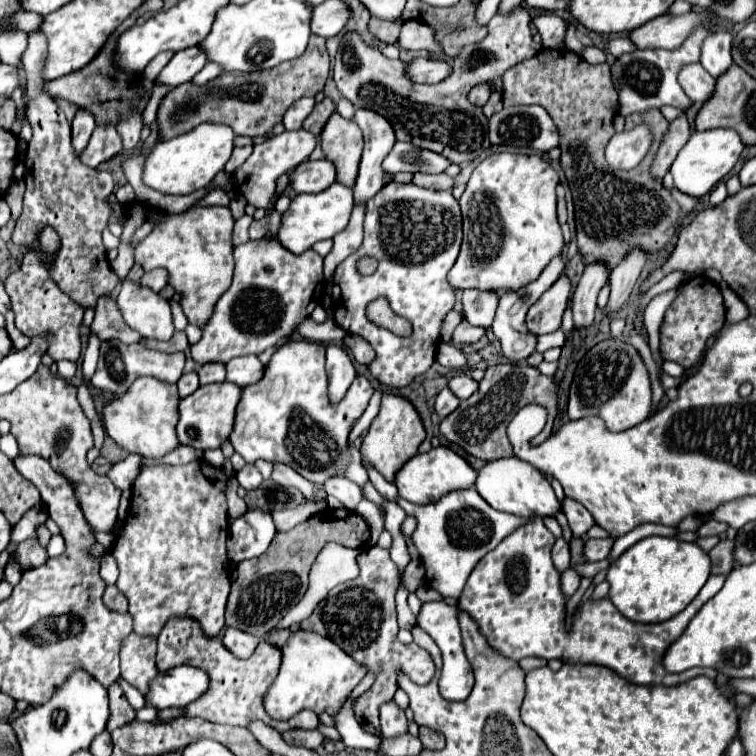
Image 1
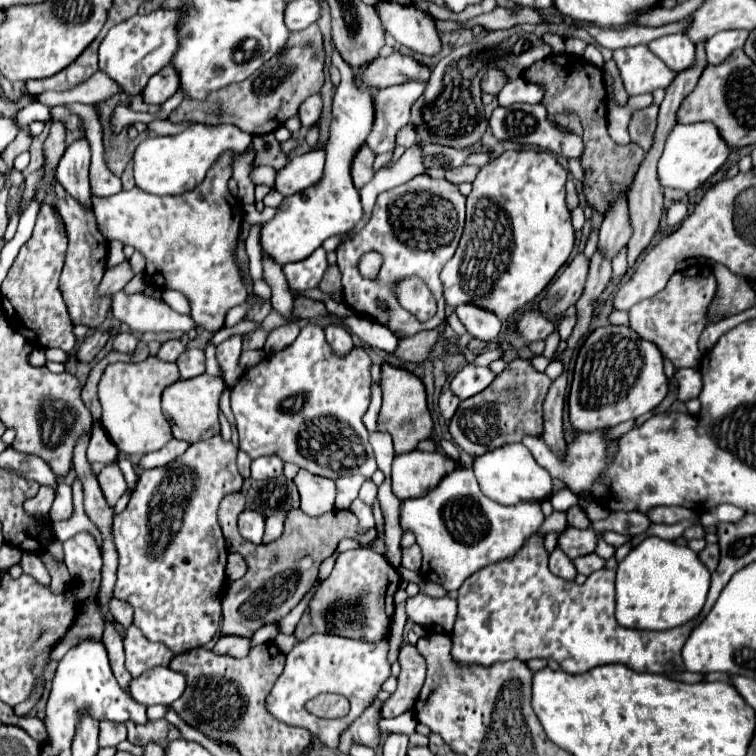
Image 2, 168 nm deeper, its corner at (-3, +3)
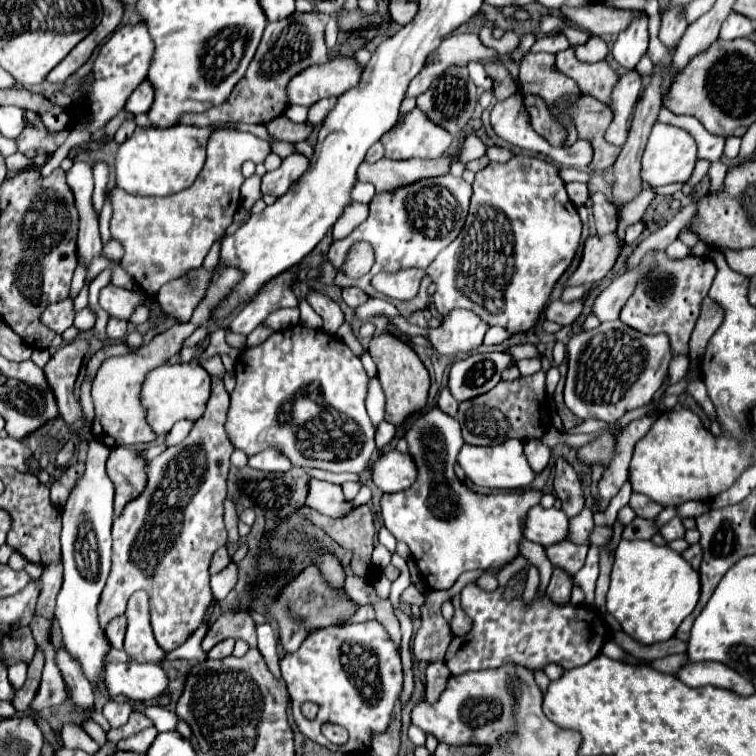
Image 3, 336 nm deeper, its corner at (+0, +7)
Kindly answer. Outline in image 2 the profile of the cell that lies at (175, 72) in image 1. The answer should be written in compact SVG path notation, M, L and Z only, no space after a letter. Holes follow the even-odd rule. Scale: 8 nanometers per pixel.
M167 64L167 68L163 68L155 76L151 76L151 80L147 82L147 86L143 90L143 98L145 98L145 102L151 102L151 104L163 104L177 90L179 90L179 78L175 78L175 68L171 68L171 64Z

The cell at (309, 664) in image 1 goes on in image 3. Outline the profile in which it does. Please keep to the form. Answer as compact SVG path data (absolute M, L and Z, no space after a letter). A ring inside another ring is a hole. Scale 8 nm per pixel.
M368 620L362 624L348 624L348 626L328 626L324 630L318 628L302 642L302 646L292 656L284 656L280 660L280 670L282 670L282 678L288 686L288 694L290 694L290 702L292 702L292 716L294 716L298 730L312 742L316 742L332 752L342 752L342 754L362 754L362 752L366 754L366 750L370 750L372 734L386 732L386 728L390 724L390 714L402 692L402 682L404 682L398 646L392 642L390 634L378 620ZM304 702L318 704L318 716L314 722L306 720L302 716L300 706ZM326 722L344 726L350 734L348 744L336 746L330 740L326 740L324 734L320 732L322 724L326 724Z

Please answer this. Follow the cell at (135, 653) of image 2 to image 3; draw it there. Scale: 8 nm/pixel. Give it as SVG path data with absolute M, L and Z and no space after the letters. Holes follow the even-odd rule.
M136 592L128 600L128 608L124 612L128 620L124 650L136 662L160 662L166 654L158 642L154 640L152 626L150 626L150 610L148 610L148 594Z

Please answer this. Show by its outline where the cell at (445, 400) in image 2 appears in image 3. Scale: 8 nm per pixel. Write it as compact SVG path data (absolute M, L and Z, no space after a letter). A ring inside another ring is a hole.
M444 388L444 390L440 392L440 396L438 396L438 406L440 406L440 410L446 412L448 416L456 416L456 412L458 412L458 400L454 400L454 396L450 394L448 388Z

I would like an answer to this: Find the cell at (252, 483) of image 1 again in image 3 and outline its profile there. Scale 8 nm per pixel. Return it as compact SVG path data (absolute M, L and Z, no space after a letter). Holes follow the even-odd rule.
M268 448L256 456L252 456L248 460L250 468L256 470L266 470L266 472L288 472L288 468L292 468L290 460L276 448Z

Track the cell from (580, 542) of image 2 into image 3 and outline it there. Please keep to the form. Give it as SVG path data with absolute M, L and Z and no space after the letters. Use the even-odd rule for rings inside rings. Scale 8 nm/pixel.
M536 508L528 510L524 518L524 538L538 542L542 546L550 546L554 542L562 542L568 536L568 518L562 510L556 508Z

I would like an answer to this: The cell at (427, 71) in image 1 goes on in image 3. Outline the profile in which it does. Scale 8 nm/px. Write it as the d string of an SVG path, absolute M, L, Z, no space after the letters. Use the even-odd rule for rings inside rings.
M336 58L318 66L308 66L288 82L290 104L310 108L322 98L342 96L358 84L362 70L354 58Z

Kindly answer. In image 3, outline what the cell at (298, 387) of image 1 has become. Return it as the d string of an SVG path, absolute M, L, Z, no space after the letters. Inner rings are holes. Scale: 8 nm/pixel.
M298 324L296 328L288 328L284 332L272 332L262 344L252 346L252 348L244 348L236 360L236 388L230 394L230 410L228 410L228 418L226 418L226 432L228 438L232 438L234 448L246 452L246 456L254 456L266 448L278 448L294 466L304 466L304 468L318 468L318 470L328 470L328 472L362 472L364 468L370 466L372 462L372 454L376 450L374 444L374 424L370 422L366 408L364 408L364 400L366 400L366 384L368 384L368 376L366 370L360 362L360 358L342 342L342 338L338 336L330 336L324 330L314 330L308 326Z

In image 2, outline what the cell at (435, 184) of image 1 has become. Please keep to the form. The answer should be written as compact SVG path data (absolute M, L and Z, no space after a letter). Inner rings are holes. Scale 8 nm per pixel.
M459 166L453 170L445 172L445 178L451 180L453 184L461 184L461 182L473 182L473 178L477 176L479 168L477 166Z

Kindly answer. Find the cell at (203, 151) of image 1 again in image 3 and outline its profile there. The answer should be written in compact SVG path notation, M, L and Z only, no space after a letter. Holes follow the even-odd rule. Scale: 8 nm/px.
M178 124L168 130L136 128L136 132L120 144L114 158L116 188L136 196L170 196L188 188L200 174L206 158L206 142L214 128Z

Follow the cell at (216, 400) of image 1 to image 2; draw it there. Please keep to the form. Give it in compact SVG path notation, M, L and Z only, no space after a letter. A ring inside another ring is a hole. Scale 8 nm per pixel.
M201 374L191 380L179 380L163 392L163 414L167 416L173 436L189 444L207 440L219 434L219 398L225 392L227 384L223 378Z

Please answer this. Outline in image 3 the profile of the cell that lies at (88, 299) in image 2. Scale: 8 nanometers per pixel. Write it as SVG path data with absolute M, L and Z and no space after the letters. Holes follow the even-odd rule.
M66 298L62 302L56 302L56 304L50 304L42 316L40 316L40 322L44 326L48 326L50 330L54 330L56 334L62 334L66 328L72 326L74 322L74 308L72 308L72 298Z

